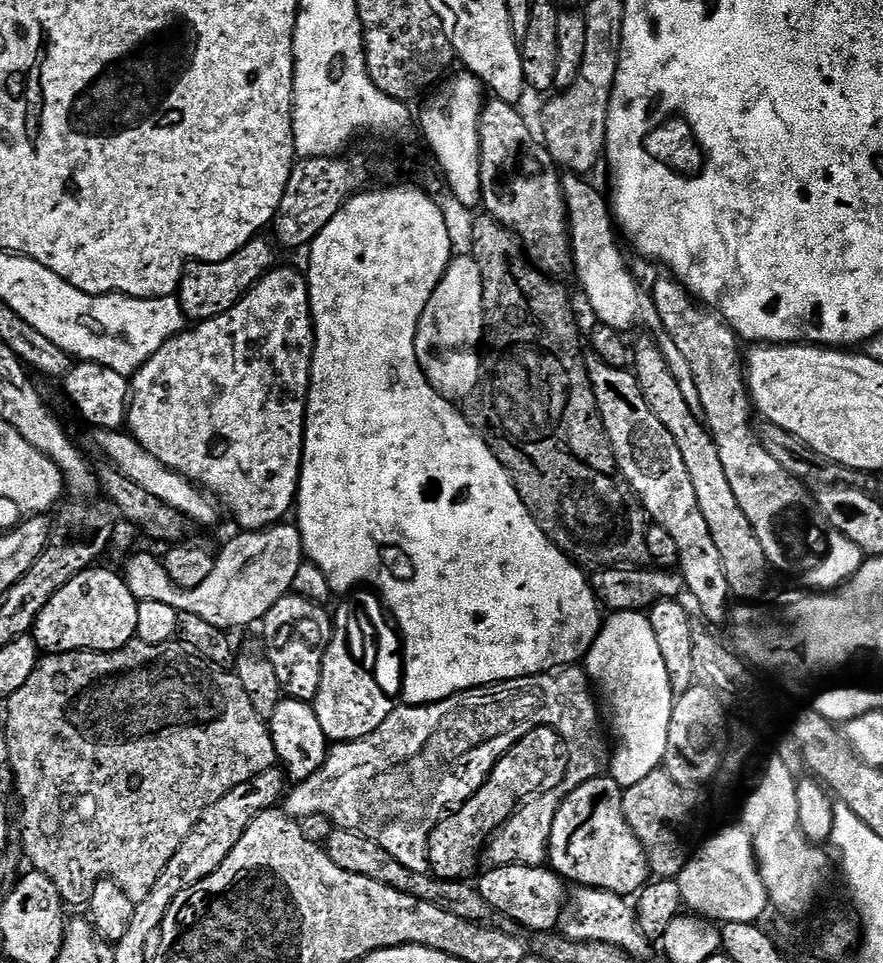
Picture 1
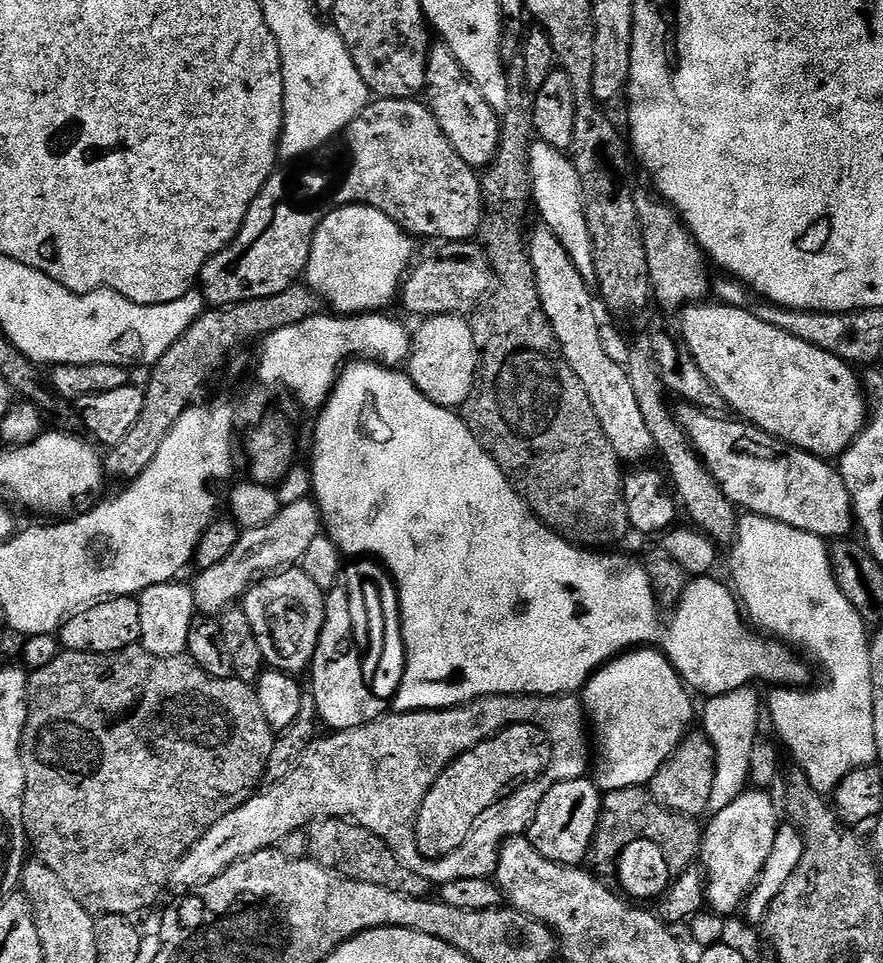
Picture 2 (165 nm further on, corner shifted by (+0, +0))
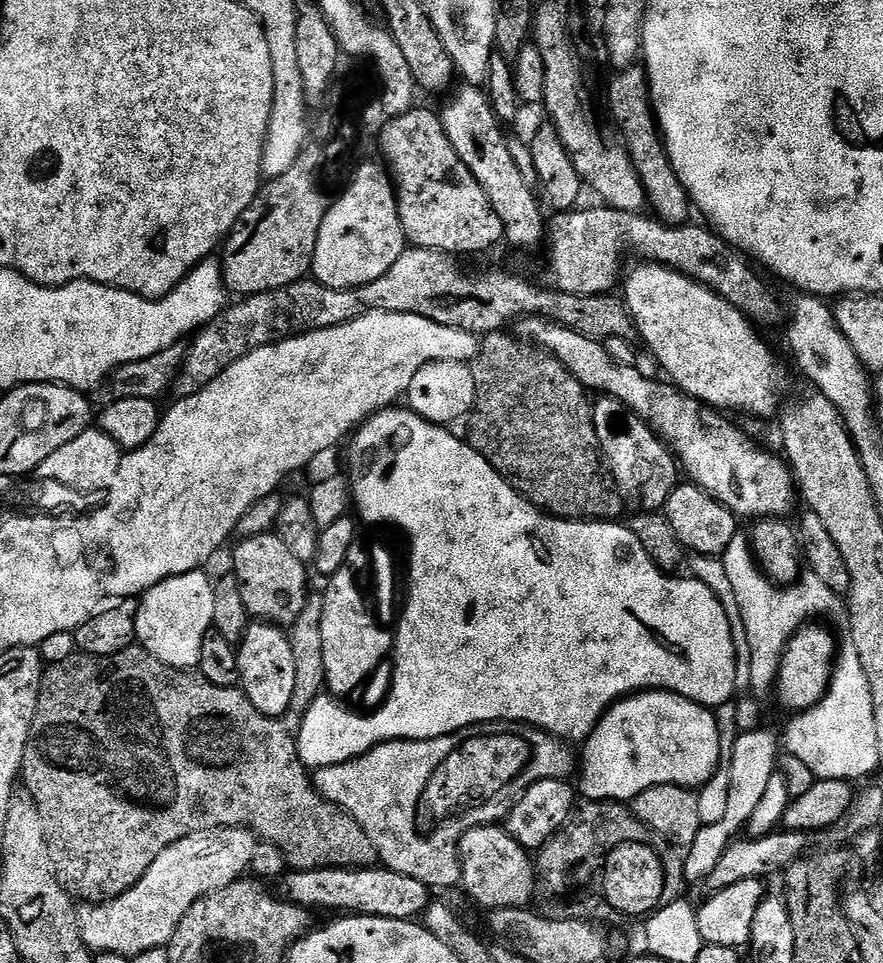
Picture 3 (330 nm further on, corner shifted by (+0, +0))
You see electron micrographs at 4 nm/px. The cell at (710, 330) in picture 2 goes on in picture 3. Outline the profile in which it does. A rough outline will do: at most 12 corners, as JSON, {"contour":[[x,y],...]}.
{"contour":[[673,268],[622,299],[669,381],[712,410],[781,411],[748,317]]}

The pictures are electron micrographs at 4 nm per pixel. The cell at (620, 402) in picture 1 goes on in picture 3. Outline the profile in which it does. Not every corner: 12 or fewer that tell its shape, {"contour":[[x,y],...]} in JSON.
{"contour":[[464,84],[438,112],[504,240],[541,247],[546,216],[487,91]]}

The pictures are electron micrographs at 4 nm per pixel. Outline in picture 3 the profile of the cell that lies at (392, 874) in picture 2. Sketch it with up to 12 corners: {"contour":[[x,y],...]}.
{"contour":[[139,646],[45,667],[22,784],[65,892],[195,828],[373,867],[285,721]]}

